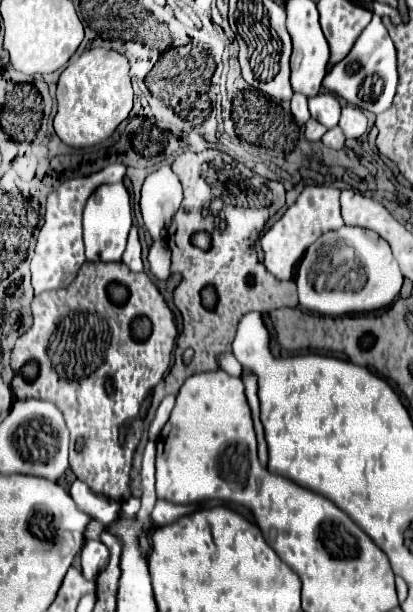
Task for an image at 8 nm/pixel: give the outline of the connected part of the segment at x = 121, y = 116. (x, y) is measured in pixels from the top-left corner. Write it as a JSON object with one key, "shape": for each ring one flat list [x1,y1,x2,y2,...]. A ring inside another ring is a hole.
{"shape":[[107,48,85,50,77,60,69,62,57,82,57,114,53,120,55,134,73,148,87,148,107,140,115,128,129,116,133,108,133,88,129,80,129,62,123,54]]}

